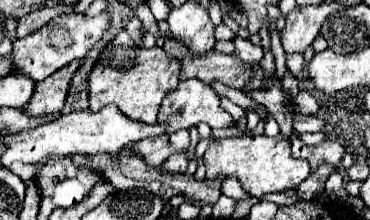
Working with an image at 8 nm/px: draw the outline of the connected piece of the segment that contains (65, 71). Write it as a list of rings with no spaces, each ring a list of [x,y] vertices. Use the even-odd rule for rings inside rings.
[[[80,60],[70,62],[68,66],[60,68],[56,74],[38,82],[28,106],[24,106],[22,112],[26,112],[28,116],[44,116],[44,114],[60,112],[68,92],[68,82],[78,66],[80,66]]]

